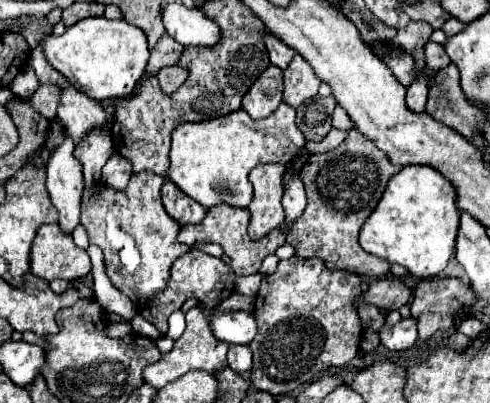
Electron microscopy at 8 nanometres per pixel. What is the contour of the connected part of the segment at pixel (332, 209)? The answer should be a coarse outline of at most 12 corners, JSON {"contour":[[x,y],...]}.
{"contour":[[356,128],[300,172],[296,256],[368,280],[358,234],[400,166]]}

